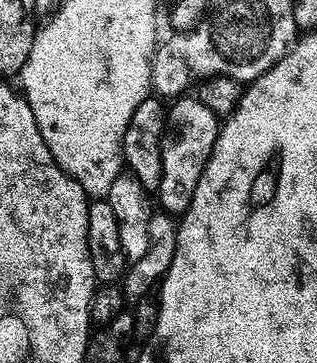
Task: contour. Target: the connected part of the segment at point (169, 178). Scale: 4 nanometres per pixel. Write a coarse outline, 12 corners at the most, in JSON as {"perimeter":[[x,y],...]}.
{"perimeter":[[194,95],[166,109],[157,204],[182,214],[221,127]]}

